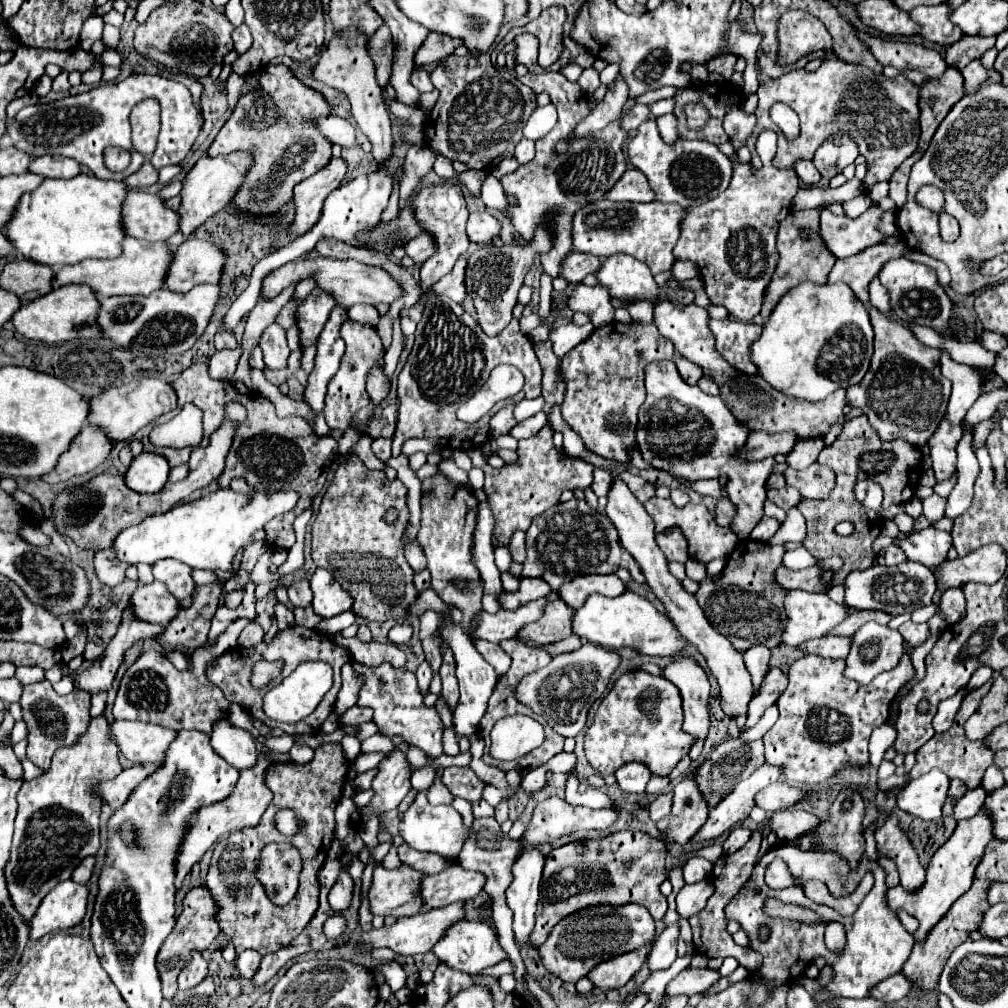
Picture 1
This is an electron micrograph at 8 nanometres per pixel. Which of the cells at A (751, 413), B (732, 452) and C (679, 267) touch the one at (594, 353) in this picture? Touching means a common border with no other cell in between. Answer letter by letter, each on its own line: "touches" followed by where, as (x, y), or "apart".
A: touches (665, 337)
B: touches (645, 394)
C: apart

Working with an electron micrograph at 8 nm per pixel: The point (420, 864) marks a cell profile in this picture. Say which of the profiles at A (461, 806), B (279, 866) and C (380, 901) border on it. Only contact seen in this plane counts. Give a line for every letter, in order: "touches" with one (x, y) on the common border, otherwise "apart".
A: apart
B: apart
C: touches (413, 868)

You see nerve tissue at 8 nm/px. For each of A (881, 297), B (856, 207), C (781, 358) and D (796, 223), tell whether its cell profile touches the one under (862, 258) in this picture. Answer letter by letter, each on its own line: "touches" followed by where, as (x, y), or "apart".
A: touches (868, 289)
B: apart
C: touches (850, 289)
D: touches (830, 271)

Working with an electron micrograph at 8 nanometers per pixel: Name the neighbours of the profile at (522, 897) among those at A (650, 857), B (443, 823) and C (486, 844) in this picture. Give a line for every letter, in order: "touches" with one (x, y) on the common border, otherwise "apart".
A: touches (538, 900)
B: apart
C: touches (505, 896)

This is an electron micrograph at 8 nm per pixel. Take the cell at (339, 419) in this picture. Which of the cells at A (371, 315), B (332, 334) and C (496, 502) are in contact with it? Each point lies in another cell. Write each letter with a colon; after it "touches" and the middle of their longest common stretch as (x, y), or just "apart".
A: touches (362, 323)
B: touches (339, 363)
C: apart

